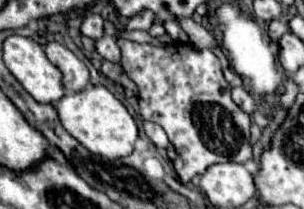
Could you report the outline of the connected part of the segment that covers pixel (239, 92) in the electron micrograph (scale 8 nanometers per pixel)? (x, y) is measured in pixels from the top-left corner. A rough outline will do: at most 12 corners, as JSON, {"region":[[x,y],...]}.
{"region":[[245,87],[233,89],[235,101],[247,115],[257,109]]}

